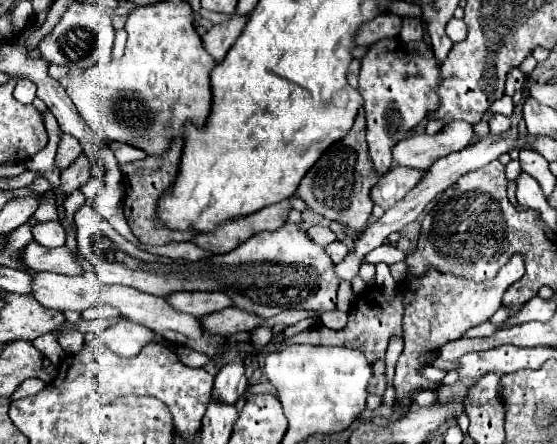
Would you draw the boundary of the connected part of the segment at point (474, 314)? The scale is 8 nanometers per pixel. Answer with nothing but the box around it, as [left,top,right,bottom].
[393,257,523,415]

